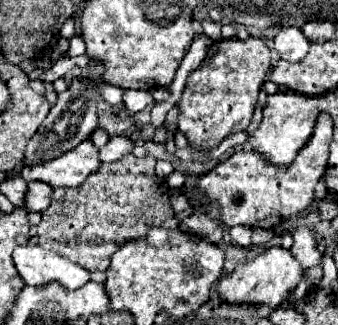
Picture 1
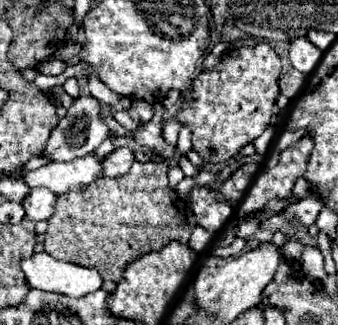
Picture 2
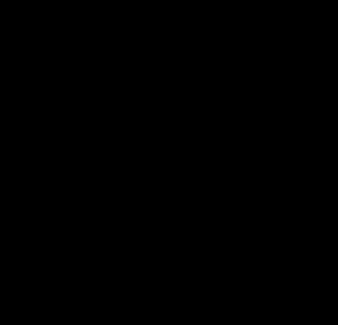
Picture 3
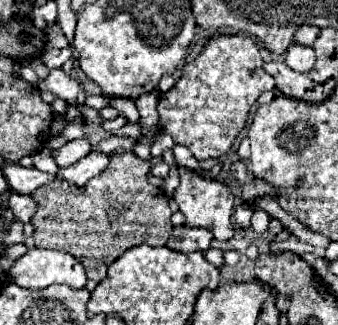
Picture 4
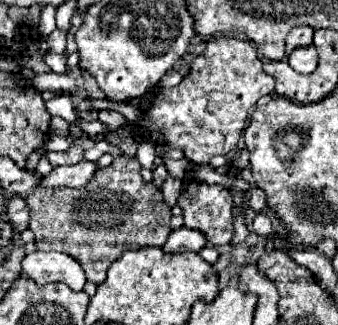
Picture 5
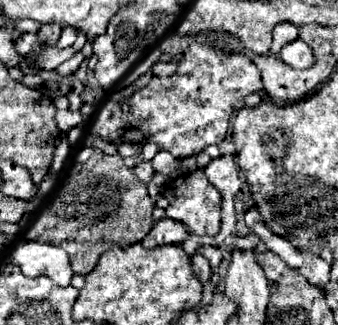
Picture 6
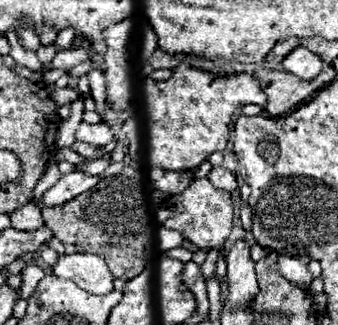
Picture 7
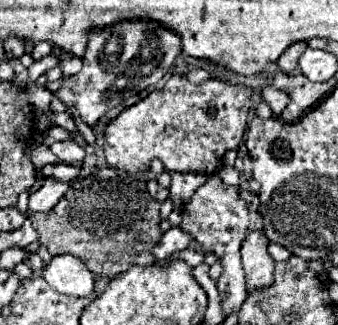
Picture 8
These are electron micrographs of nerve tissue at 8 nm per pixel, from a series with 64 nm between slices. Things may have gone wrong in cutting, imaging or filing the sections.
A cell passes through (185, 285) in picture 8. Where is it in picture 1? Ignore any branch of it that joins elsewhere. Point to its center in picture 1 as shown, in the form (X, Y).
(171, 272)

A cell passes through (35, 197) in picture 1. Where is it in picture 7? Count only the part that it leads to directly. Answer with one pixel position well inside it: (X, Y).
(28, 218)

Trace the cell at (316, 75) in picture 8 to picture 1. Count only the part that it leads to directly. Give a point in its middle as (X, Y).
(291, 44)

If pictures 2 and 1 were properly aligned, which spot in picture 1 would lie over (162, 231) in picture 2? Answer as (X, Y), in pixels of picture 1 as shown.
(147, 222)

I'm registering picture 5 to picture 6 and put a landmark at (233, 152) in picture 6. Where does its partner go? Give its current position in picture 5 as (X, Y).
(245, 159)

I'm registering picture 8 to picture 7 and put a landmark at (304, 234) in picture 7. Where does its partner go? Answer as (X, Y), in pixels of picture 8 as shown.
(322, 234)

